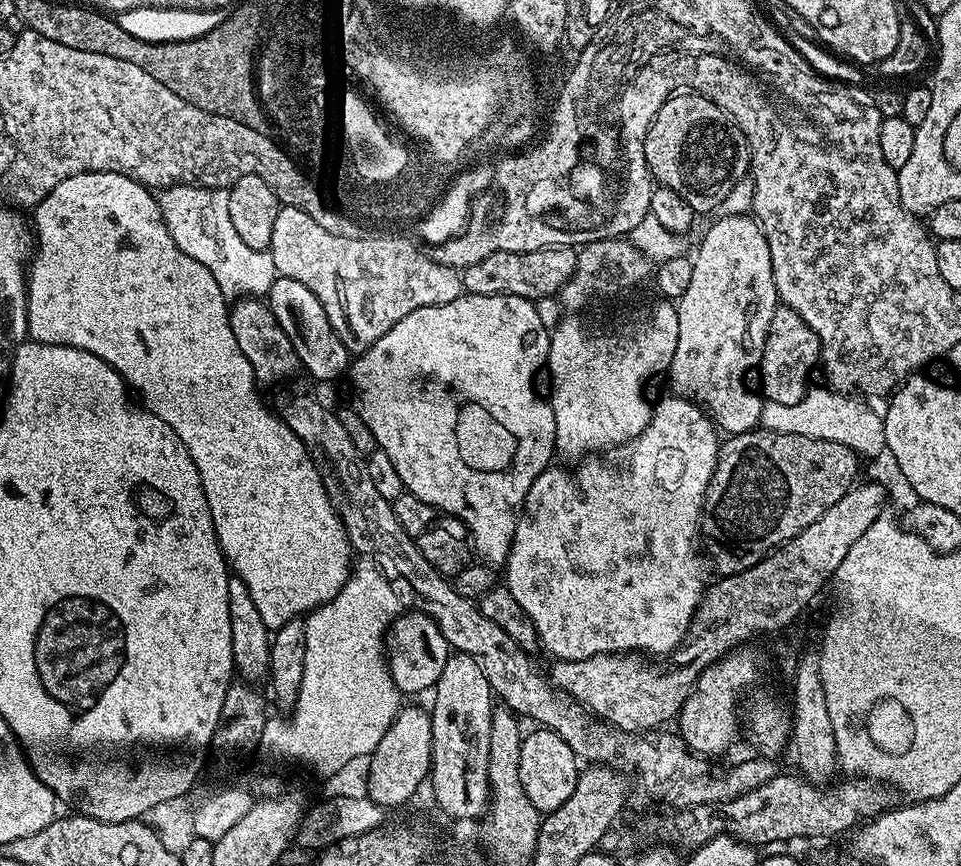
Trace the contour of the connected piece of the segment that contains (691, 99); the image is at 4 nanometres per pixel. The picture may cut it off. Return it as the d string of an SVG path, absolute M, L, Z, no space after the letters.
M673 94L658 110L646 134L646 166L659 187L674 190L690 202L693 212L703 214L719 209L727 200L734 184L749 175L750 153L742 130L713 100L699 94Z

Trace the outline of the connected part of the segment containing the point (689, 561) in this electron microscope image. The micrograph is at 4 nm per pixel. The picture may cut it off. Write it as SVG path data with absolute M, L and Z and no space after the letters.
M668 394L665 400L655 401L646 430L642 430L642 434L635 436L615 454L592 454L581 459L575 465L577 468L573 476L564 468L549 466L545 472L538 474L538 478L534 478L534 486L530 486L530 494L526 494L524 499L524 508L520 511L518 526L514 530L510 554L506 561L506 587L510 594L514 594L514 602L518 602L530 622L534 622L536 638L541 649L544 647L556 660L585 660L607 652L647 654L652 658L660 658L675 652L684 643L688 627L692 625L692 617L696 614L696 607L700 605L706 591L706 560L698 547L700 515L704 495L710 486L714 466L718 462L721 443L716 425L700 405L683 400L681 396Z

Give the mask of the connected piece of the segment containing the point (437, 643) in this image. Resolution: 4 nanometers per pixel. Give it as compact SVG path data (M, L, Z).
M419 610L401 611L388 628L386 637L386 655L388 669L402 694L408 692L424 692L435 689L438 678L442 678L442 670L450 655L446 638L442 638L442 630L424 612Z

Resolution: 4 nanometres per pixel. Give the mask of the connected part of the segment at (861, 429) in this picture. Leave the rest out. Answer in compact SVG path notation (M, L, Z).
M827 386L809 387L804 399L786 406L782 402L767 401L760 415L761 429L778 434L802 434L806 438L822 438L828 442L842 442L842 446L864 456L876 456L885 451L886 430L884 418L879 411L867 408L863 399L853 398L843 392L833 392Z

